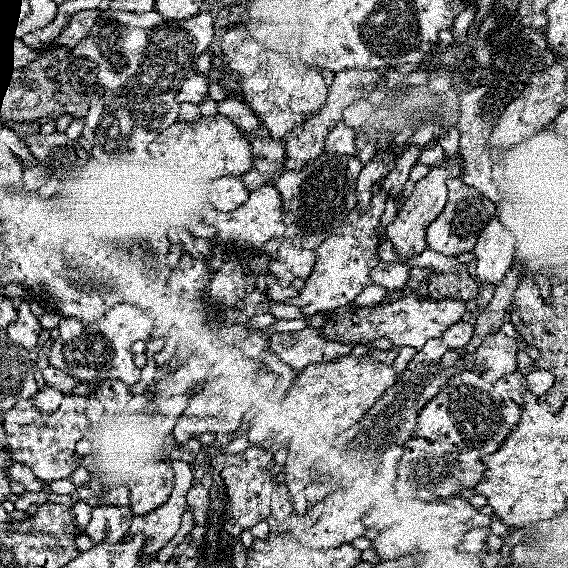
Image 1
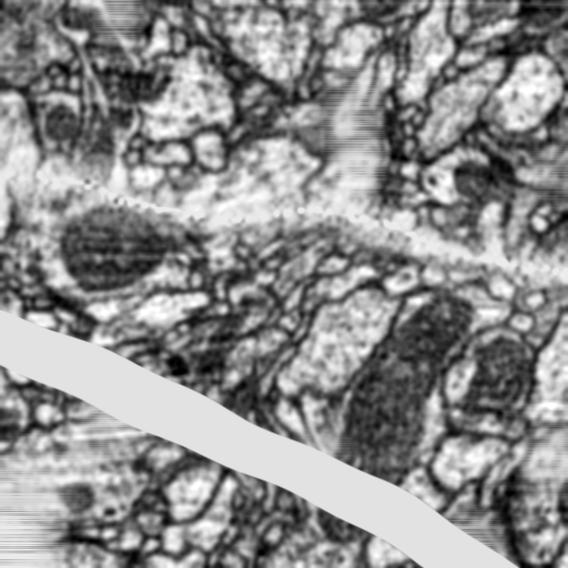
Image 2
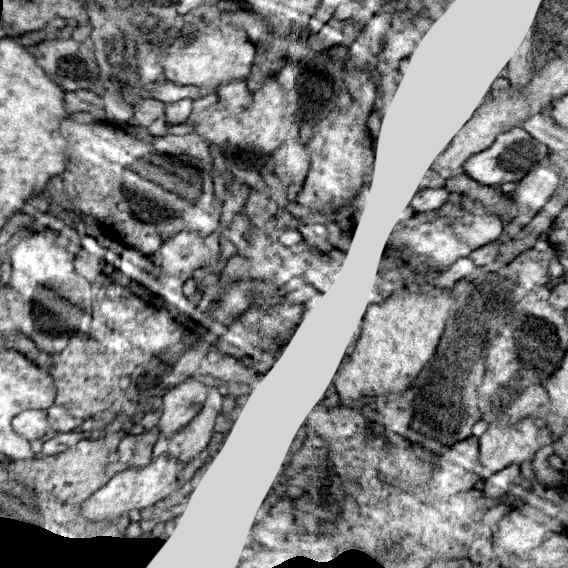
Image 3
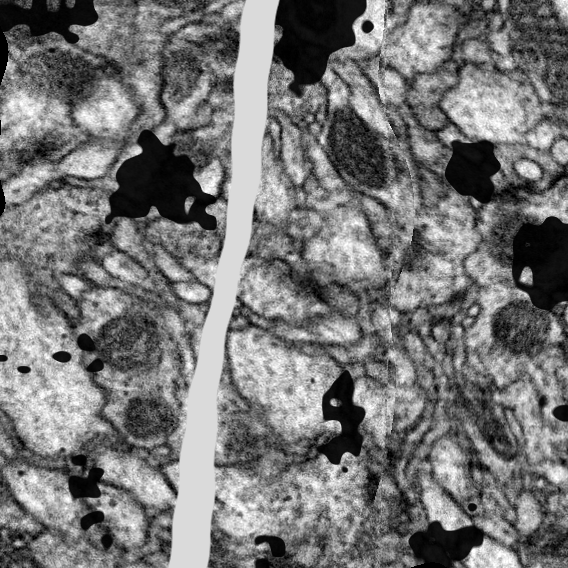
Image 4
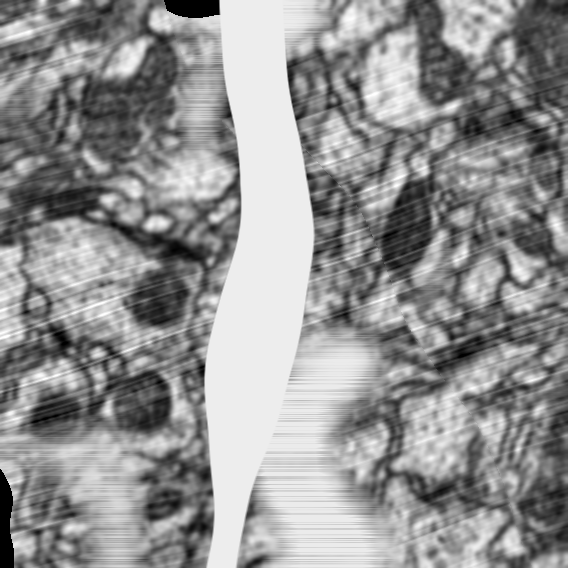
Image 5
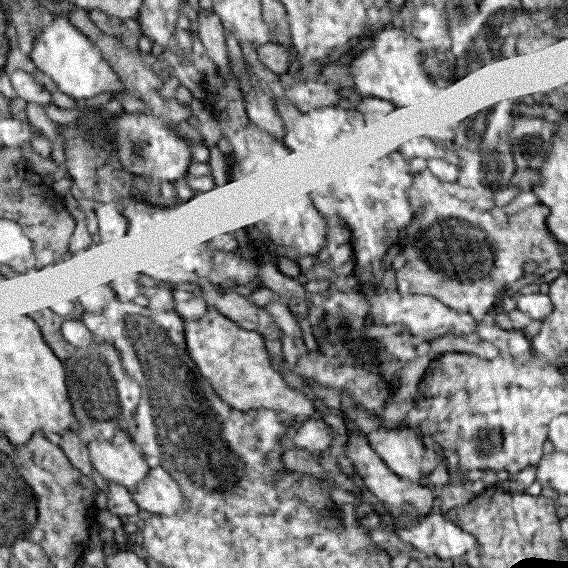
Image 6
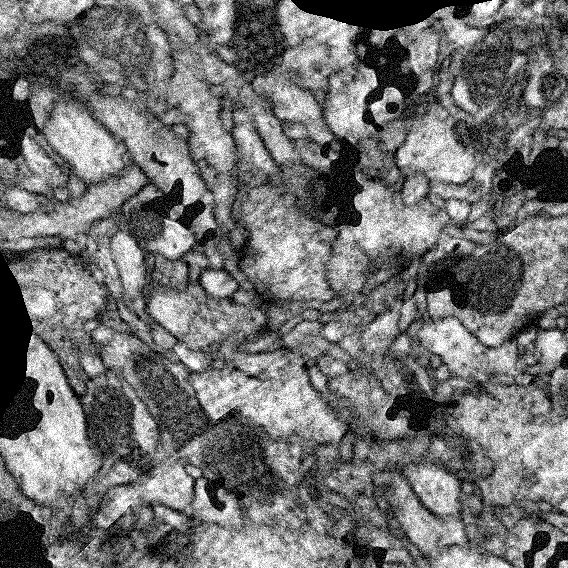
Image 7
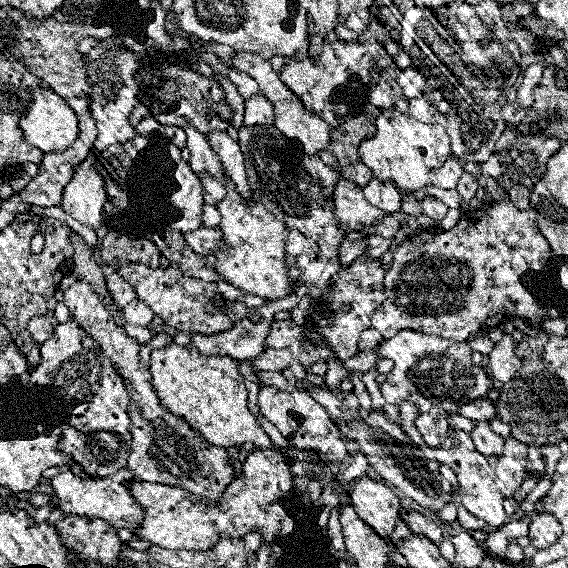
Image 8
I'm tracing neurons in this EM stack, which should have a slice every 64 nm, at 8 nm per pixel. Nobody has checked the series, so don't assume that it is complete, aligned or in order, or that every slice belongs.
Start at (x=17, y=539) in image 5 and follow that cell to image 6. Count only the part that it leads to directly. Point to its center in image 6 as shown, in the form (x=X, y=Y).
(x=556, y=471)

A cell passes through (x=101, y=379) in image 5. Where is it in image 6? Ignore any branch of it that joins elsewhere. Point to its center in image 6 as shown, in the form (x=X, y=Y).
(x=538, y=306)

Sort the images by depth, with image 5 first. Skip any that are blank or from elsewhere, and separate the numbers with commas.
5, 4, 8, 1, 3, 7, 2, 6

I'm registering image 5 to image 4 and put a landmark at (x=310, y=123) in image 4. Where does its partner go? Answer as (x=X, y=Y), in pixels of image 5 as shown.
(x=447, y=202)

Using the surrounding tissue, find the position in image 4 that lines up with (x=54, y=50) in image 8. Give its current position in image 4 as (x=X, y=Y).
(x=127, y=29)

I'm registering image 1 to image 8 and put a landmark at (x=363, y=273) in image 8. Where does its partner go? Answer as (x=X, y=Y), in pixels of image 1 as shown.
(x=195, y=264)

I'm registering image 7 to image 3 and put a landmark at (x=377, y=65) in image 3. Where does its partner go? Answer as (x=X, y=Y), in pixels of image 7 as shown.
(x=238, y=178)

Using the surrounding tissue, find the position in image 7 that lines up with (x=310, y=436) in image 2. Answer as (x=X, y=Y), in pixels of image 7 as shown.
(x=310, y=466)

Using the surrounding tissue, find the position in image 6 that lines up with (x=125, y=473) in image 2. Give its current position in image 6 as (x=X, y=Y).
(x=454, y=427)

